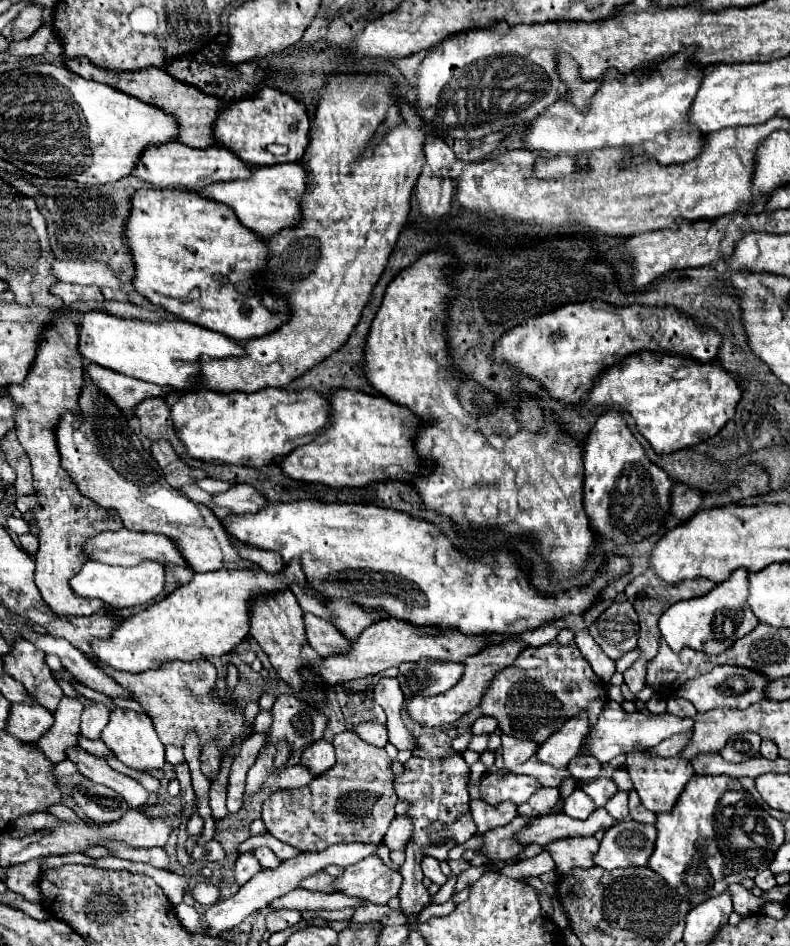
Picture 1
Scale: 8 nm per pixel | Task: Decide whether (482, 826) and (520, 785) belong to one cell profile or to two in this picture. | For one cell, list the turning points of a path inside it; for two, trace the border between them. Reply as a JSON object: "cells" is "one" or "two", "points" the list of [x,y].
{"cells":"two","points":[[481,799],[493,806],[496,806],[498,803],[504,802],[505,800],[513,801],[515,804],[518,805]]}

